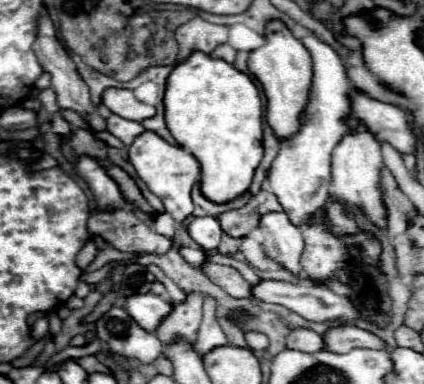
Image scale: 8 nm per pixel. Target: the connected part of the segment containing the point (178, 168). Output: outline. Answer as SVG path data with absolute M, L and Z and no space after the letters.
M144 131L128 147L128 157L130 157L130 163L136 169L136 175L146 183L146 187L156 197L162 199L166 211L178 223L182 219L186 219L194 211L194 205L192 205L192 199L190 199L190 189L200 179L200 165L198 165L196 157L188 149L184 149L180 145L170 145L168 141L164 141L154 131Z

